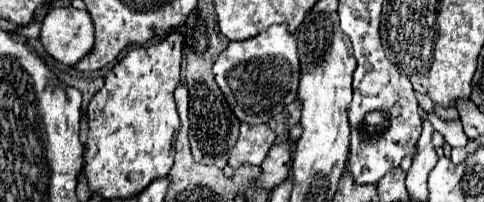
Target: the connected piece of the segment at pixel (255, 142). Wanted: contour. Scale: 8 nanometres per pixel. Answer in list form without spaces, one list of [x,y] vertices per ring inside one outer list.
[[[239,125],[239,139],[229,151],[229,167],[237,169],[241,163],[259,165],[275,141],[275,131],[269,125]]]

